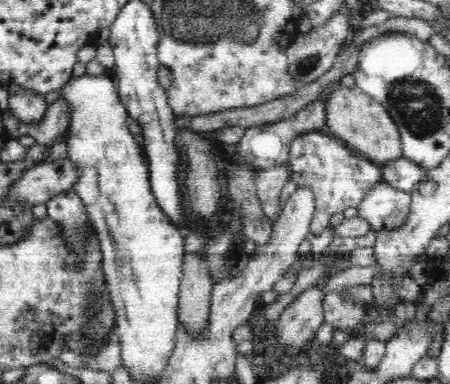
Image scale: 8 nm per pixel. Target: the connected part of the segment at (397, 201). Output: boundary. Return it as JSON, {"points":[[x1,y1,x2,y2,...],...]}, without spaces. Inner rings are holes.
{"points":[[381,182,375,184,359,202,358,214,370,222,374,231,397,230,405,226,411,201,411,192,403,192]]}

